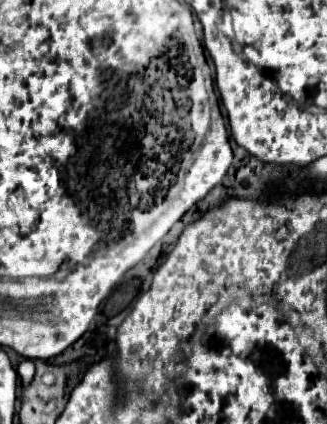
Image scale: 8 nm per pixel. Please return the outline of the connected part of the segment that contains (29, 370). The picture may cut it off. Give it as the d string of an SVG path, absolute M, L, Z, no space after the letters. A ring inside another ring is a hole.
M21 361L19 367L17 367L17 373L19 373L23 385L29 383L29 379L33 379L33 375L35 375L35 365L33 365L33 361Z

